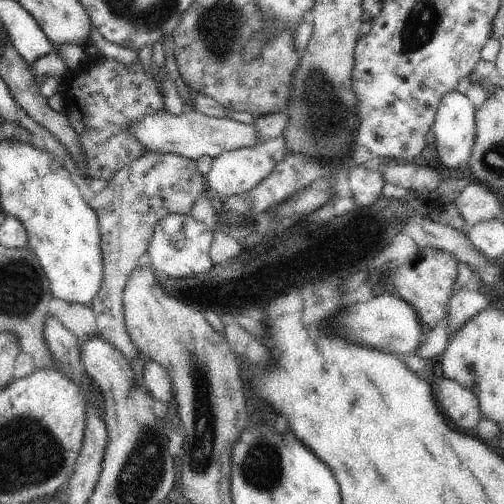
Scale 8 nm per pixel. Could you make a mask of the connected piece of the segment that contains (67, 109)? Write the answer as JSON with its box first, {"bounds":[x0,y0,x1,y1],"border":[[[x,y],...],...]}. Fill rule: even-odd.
{"bounds":[54,55,172,181],"border":[[[99,55],[97,58],[87,56],[87,58],[88,60],[80,68],[68,68],[67,74],[60,78],[62,90],[54,102],[59,108],[61,107],[62,114],[66,114],[68,122],[77,133],[90,180],[94,178],[109,181],[121,168],[132,164],[141,156],[152,153],[131,133],[131,124],[166,110],[164,98],[171,92],[172,86],[158,79],[155,73],[147,72],[142,59],[138,59],[133,66],[128,66],[122,60],[104,55]]]}

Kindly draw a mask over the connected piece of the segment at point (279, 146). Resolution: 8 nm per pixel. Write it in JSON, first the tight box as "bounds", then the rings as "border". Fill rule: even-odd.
{"bounds":[205,137,287,200],"border":[[[279,137],[260,142],[252,148],[236,149],[225,152],[214,159],[211,171],[205,176],[207,194],[220,196],[220,200],[229,199],[233,196],[240,196],[254,188],[272,169],[286,157],[287,140]]]}

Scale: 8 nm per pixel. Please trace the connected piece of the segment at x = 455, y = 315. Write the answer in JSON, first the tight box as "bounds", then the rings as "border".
{"bounds":[448,287,491,335],"border":[[[463,287],[450,297],[448,310],[448,332],[451,335],[459,329],[470,317],[490,306],[491,299],[481,290],[471,290]]]}

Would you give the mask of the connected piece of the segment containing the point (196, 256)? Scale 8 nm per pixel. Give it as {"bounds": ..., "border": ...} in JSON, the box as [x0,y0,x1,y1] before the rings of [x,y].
{"bounds":[147,213,215,278],"border":[[[168,213],[154,225],[153,235],[147,246],[152,268],[157,274],[170,278],[190,278],[203,274],[215,266],[210,256],[214,235],[214,230],[197,222],[190,213]]]}

